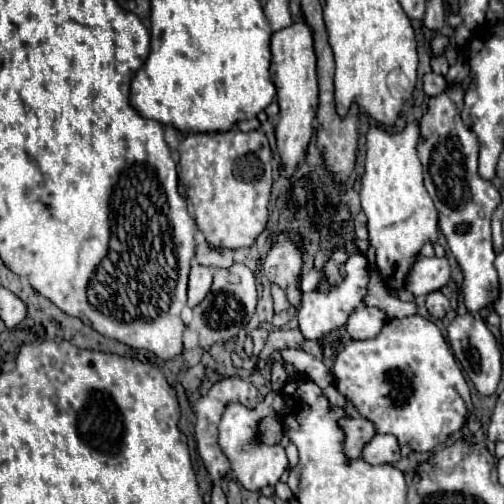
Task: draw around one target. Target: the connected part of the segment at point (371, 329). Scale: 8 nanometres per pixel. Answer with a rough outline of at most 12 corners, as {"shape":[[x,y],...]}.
{"shape":[[363,304],[349,316],[343,338],[375,338],[385,314]]}

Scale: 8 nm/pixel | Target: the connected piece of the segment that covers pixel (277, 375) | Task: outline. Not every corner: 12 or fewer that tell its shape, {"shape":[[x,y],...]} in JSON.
{"shape":[[273,360],[271,384],[275,392],[281,392],[283,382],[283,362]]}

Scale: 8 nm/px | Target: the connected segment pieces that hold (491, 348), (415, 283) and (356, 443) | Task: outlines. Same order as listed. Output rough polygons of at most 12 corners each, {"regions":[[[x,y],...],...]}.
{"regions":[[[481,316],[447,326],[457,362],[479,394],[497,390],[501,352]],[[419,256],[405,288],[415,296],[443,288],[447,258]],[[345,418],[345,454],[349,460],[375,436],[367,418]]]}

